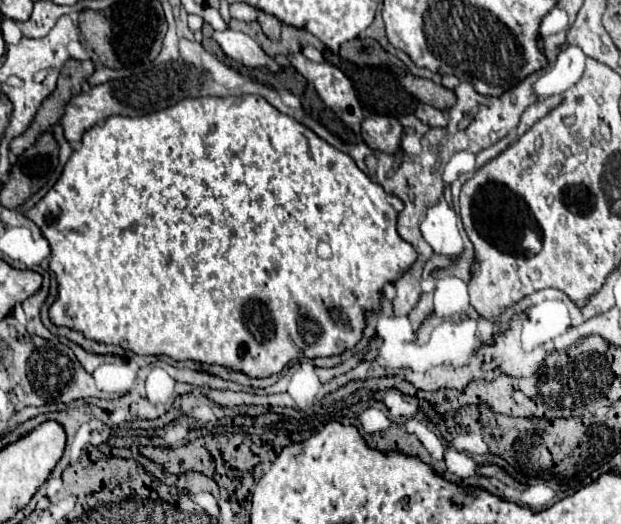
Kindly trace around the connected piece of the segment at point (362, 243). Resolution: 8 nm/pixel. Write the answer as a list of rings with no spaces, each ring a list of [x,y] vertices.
[[[246,94],[228,98],[186,98],[154,114],[108,118],[104,126],[94,126],[82,136],[80,148],[70,156],[56,186],[50,188],[26,216],[52,244],[49,269],[58,278],[58,300],[50,308],[52,324],[68,326],[90,340],[122,346],[136,354],[220,364],[228,370],[244,372],[250,378],[268,378],[282,372],[292,360],[338,356],[362,340],[366,312],[380,310],[384,284],[398,280],[418,258],[416,250],[396,232],[398,212],[402,212],[402,208],[402,200],[386,194],[348,154],[332,148],[312,130],[278,112],[262,96]]]

